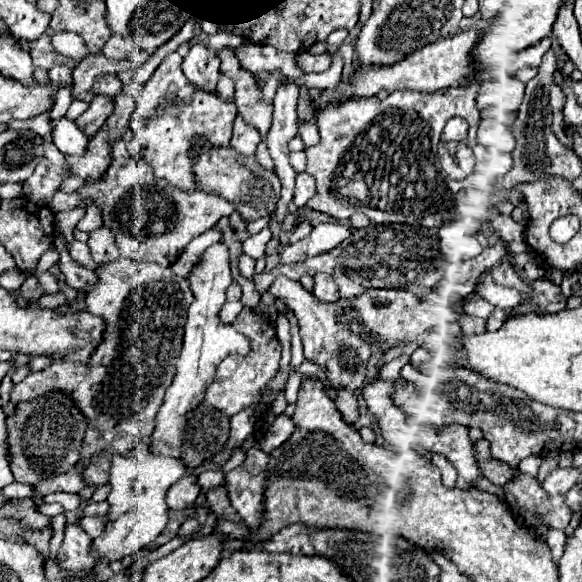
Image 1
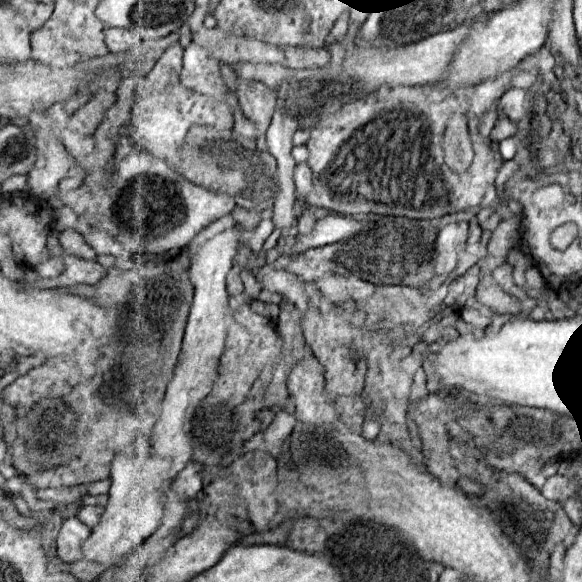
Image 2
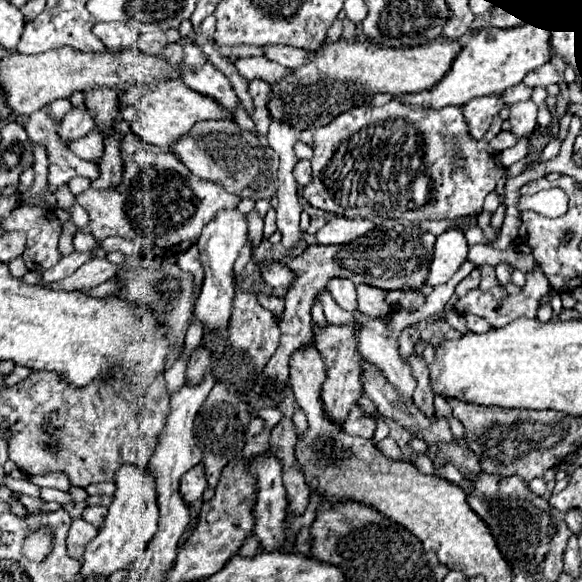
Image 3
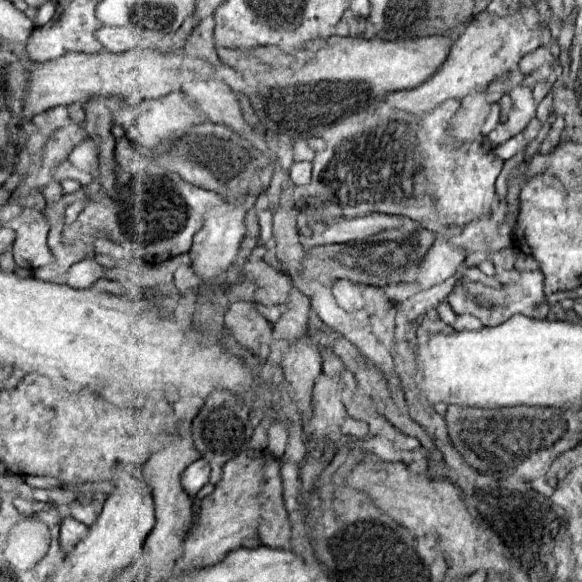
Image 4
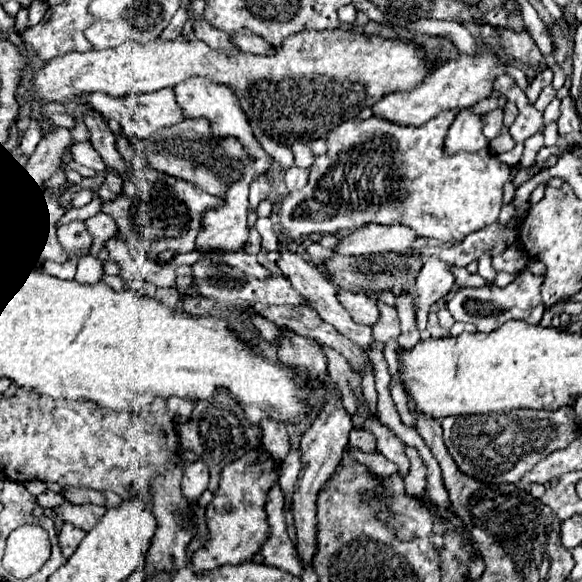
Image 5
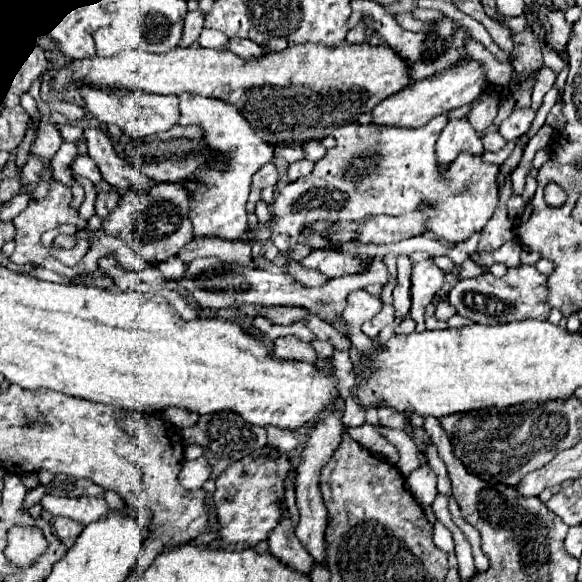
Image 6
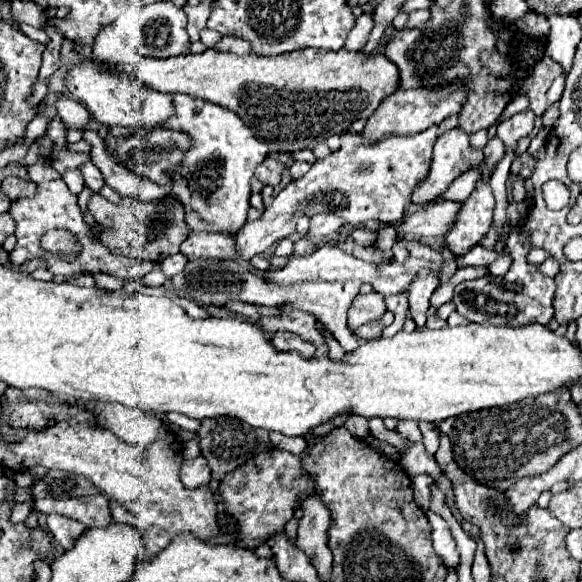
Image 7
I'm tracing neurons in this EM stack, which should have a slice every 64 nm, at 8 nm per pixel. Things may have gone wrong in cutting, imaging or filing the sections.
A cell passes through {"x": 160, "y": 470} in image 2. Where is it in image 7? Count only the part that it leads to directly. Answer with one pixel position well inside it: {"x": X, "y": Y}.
{"x": 103, "y": 558}

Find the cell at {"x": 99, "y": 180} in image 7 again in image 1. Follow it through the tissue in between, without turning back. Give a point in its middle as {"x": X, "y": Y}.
{"x": 69, "y": 137}

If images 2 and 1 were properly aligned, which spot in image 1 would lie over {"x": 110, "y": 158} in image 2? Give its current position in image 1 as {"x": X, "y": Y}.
{"x": 109, "y": 165}

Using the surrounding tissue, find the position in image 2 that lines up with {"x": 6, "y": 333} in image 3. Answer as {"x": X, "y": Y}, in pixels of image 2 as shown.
{"x": 4, "y": 329}

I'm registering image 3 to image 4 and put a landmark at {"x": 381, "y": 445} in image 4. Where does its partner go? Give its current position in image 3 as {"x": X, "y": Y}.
{"x": 389, "y": 448}

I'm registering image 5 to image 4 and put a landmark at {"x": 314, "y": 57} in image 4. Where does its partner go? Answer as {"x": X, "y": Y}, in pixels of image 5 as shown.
{"x": 310, "y": 49}

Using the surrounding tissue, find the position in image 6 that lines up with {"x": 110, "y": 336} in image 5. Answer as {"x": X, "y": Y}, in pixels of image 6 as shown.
{"x": 111, "y": 337}

